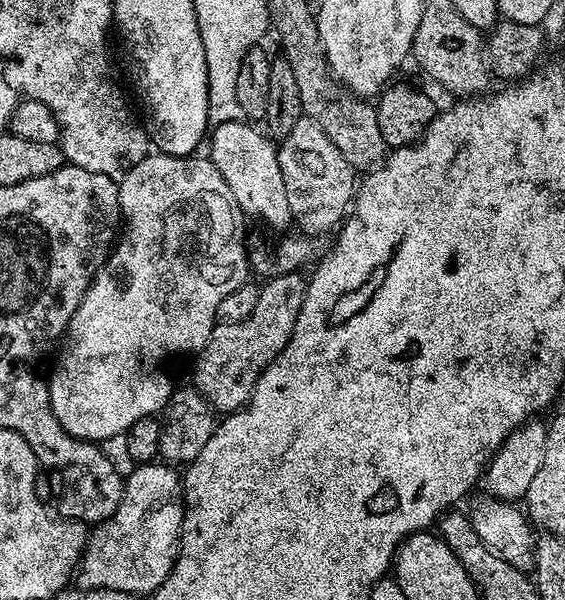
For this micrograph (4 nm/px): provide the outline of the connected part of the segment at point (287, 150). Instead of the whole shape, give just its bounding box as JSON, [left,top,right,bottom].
[277,116,357,236]

